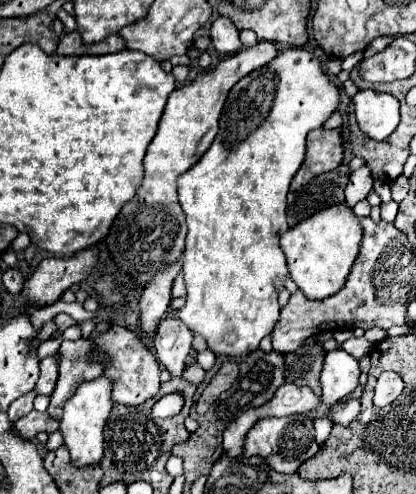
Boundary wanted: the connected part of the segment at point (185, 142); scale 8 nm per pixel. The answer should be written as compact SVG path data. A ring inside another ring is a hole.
M257 42L251 48L241 48L233 56L221 60L215 68L199 74L191 84L175 88L165 104L155 140L151 140L145 156L145 178L139 192L121 208L119 216L105 238L105 244L117 266L125 270L139 286L145 286L151 276L171 260L179 260L185 248L185 212L177 198L177 176L187 172L211 146L217 136L217 124L229 90L255 68L265 66L277 56L273 42Z

